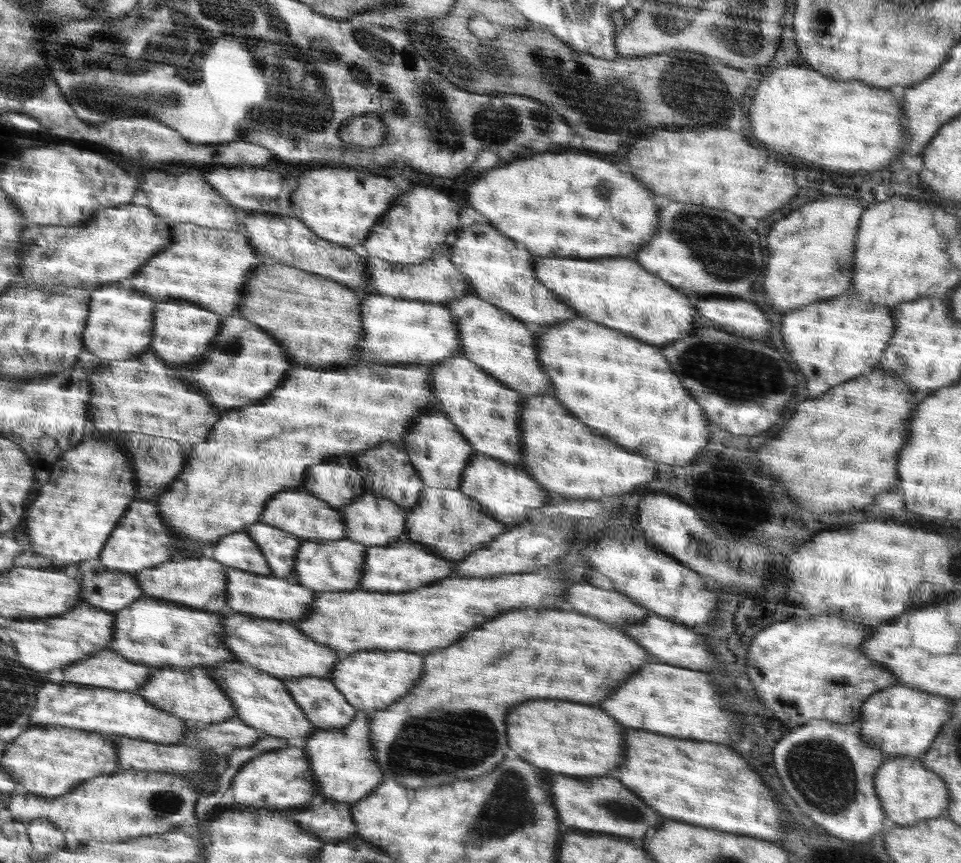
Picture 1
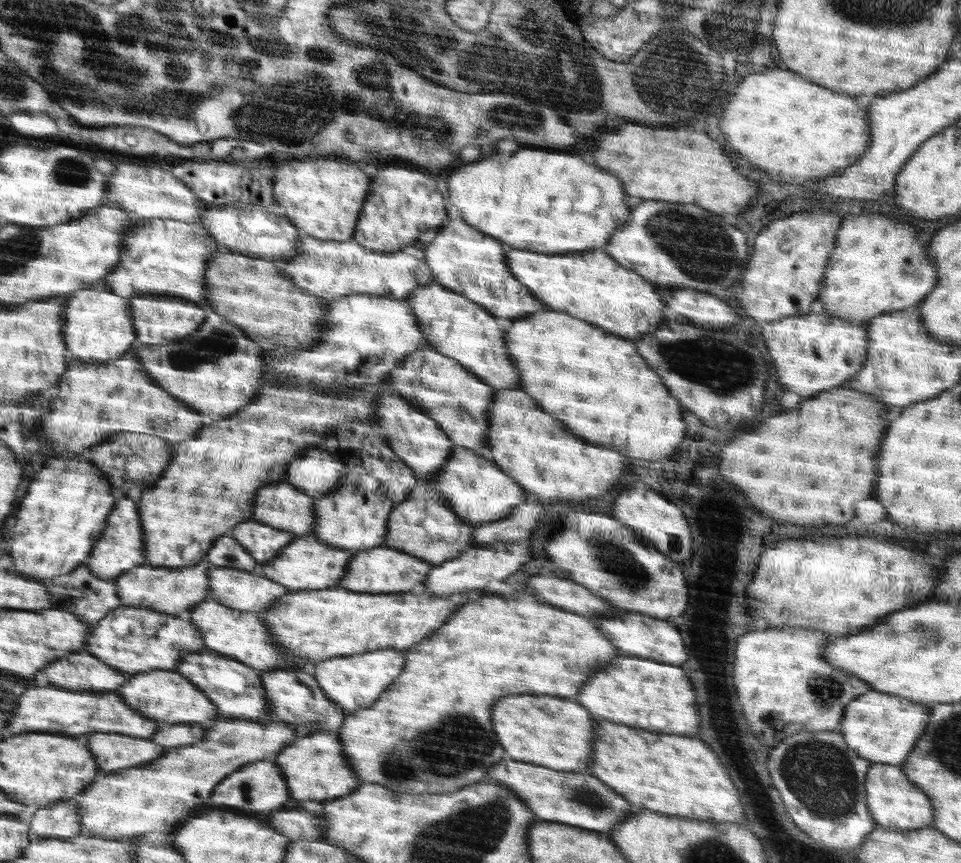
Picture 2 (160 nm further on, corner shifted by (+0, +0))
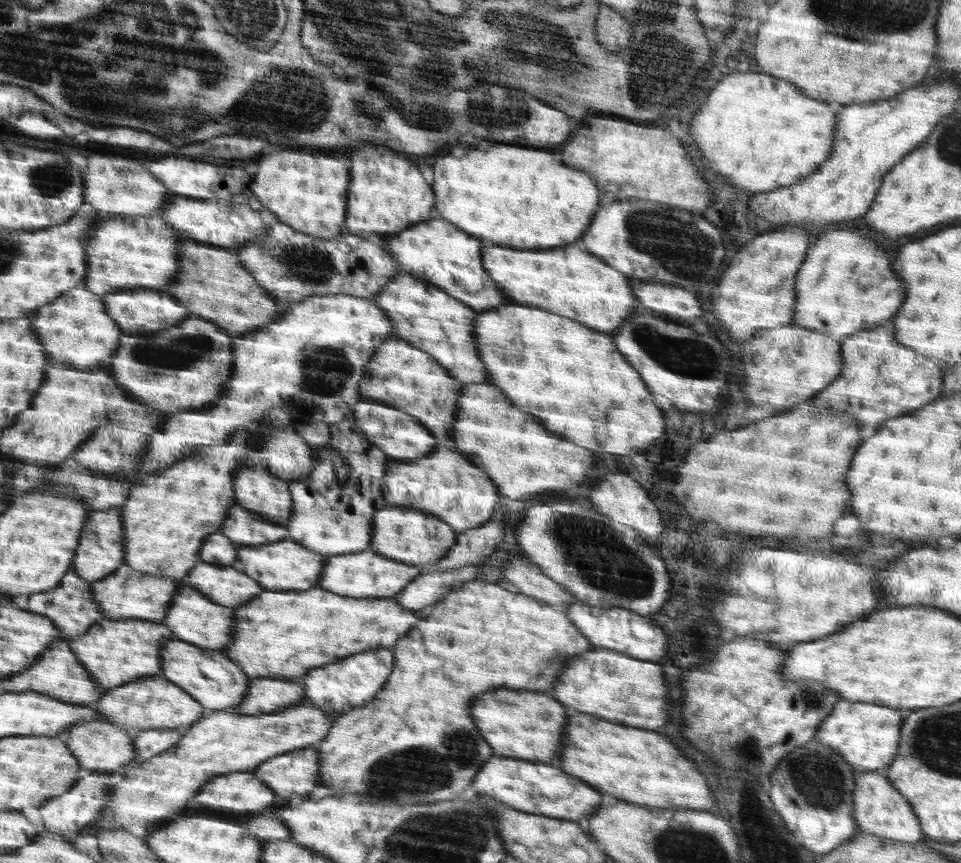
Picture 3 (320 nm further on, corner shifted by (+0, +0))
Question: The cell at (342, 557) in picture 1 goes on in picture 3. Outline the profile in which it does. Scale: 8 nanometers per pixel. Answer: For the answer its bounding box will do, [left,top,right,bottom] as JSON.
[237,538,329,591]

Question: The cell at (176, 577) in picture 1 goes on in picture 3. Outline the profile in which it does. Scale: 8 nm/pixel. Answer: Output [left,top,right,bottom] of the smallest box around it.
[91,564,185,623]

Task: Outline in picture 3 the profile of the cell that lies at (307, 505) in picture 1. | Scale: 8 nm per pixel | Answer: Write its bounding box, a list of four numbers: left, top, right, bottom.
[233,465,294,524]

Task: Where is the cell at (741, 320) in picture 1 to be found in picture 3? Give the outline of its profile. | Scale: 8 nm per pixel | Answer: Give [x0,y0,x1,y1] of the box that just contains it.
[628,277,704,321]

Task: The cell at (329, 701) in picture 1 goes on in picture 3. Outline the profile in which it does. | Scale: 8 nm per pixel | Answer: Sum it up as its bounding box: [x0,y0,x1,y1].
[232,678,306,716]

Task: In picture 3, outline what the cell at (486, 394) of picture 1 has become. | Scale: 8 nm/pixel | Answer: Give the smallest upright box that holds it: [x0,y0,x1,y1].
[358,337,464,448]

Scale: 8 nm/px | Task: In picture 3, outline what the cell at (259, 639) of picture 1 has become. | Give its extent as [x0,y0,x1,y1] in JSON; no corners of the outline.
[163,583,234,650]

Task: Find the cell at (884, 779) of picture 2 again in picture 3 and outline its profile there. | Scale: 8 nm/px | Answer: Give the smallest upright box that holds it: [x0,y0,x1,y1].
[853,768,924,842]

